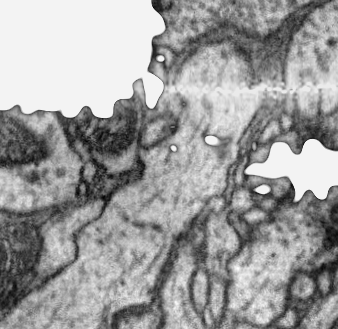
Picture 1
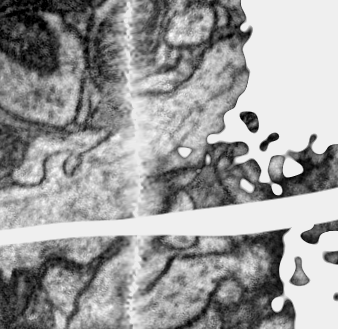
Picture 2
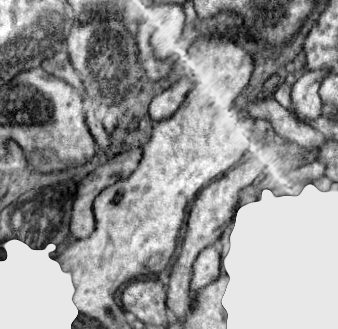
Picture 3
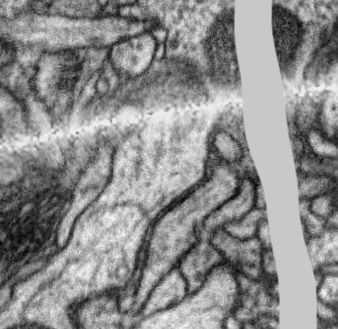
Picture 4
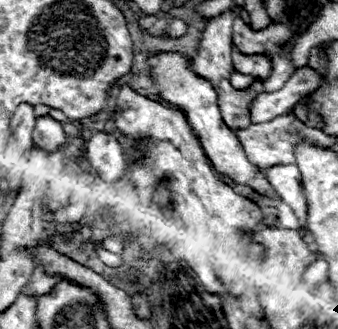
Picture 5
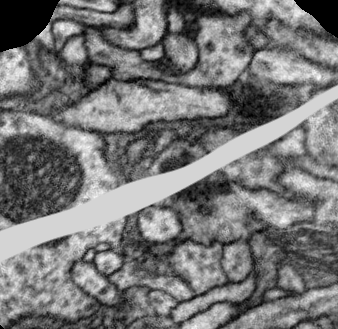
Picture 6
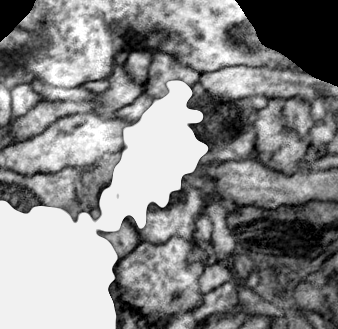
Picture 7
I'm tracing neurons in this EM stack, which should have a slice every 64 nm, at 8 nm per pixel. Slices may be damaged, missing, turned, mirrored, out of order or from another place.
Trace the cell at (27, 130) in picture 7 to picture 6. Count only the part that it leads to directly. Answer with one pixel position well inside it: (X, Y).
(97, 74)

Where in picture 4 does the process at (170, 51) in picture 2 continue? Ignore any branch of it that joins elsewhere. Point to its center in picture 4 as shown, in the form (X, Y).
(108, 84)

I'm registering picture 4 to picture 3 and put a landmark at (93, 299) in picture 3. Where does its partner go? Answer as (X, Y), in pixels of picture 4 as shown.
(58, 315)

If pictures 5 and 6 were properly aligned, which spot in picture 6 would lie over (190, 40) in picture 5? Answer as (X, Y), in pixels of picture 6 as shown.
(96, 75)

